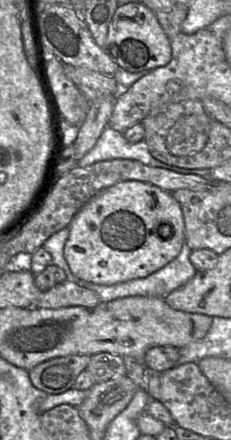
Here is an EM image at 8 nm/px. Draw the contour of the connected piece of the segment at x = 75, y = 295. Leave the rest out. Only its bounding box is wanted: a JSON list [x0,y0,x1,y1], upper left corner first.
[34,280,101,309]

